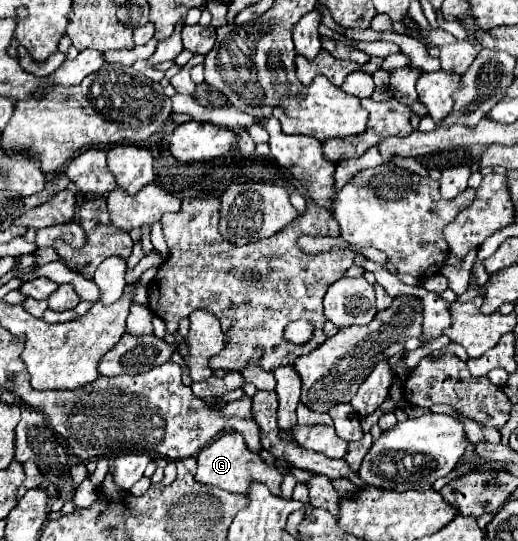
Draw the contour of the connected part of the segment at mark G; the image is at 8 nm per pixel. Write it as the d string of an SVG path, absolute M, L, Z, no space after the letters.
M226 432L222 434L218 440L214 440L208 448L204 448L198 456L198 472L196 472L196 480L202 482L202 484L210 484L210 486L216 486L220 490L226 490L226 492L232 492L232 494L248 494L250 490L250 484L252 482L260 482L260 484L266 484L268 490L274 494L274 496L280 496L280 484L282 484L282 474L266 464L258 454L250 452L244 444L244 438L238 434L238 432Z

